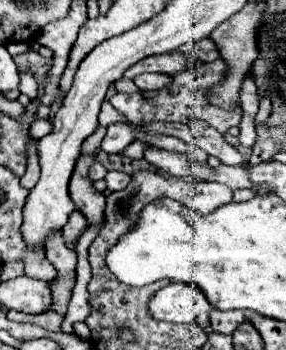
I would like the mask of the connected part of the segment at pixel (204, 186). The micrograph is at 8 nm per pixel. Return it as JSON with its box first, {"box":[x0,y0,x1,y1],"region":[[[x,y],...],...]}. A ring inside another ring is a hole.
{"box":[188,182,232,214],"region":[[[196,182],[190,192],[188,208],[194,208],[196,214],[210,214],[216,206],[232,202],[232,190],[218,182]]]}

